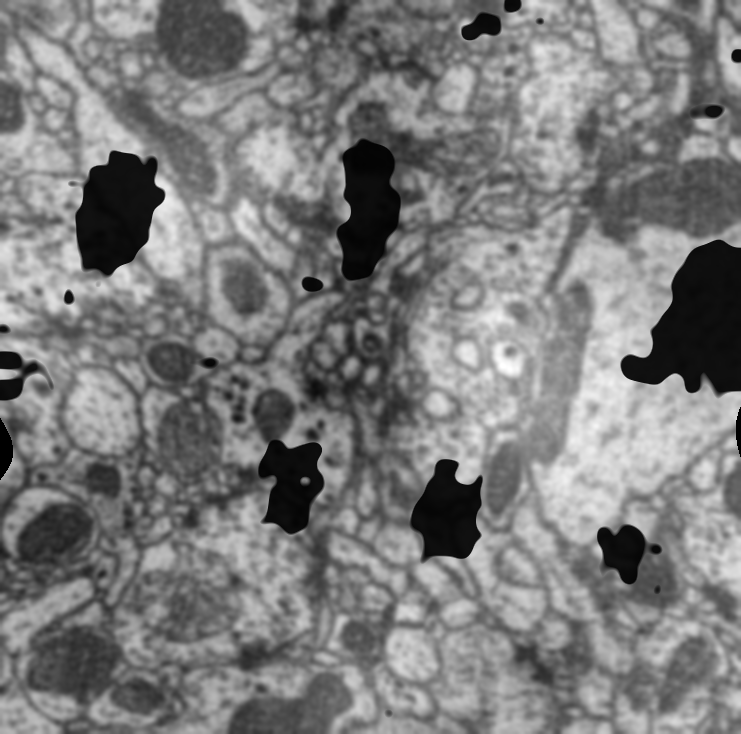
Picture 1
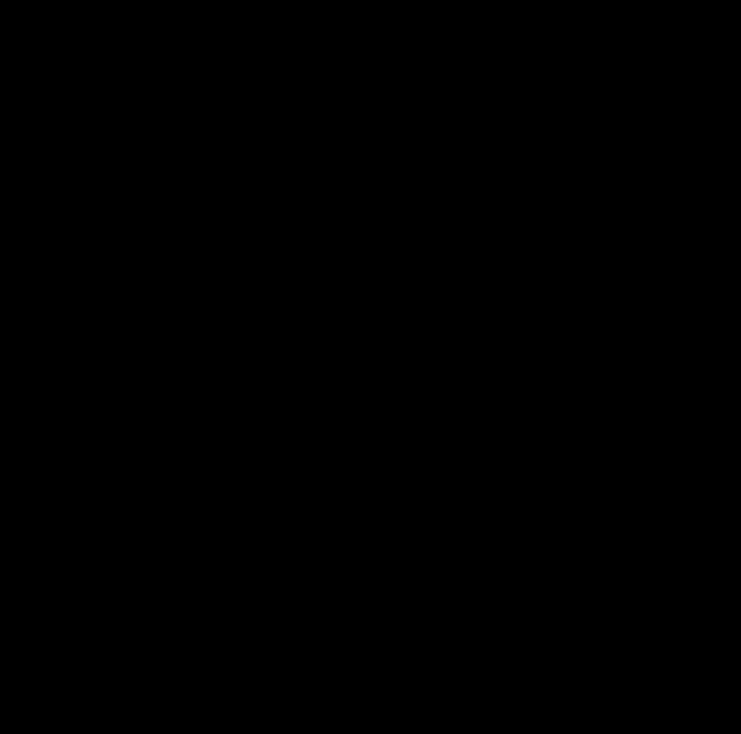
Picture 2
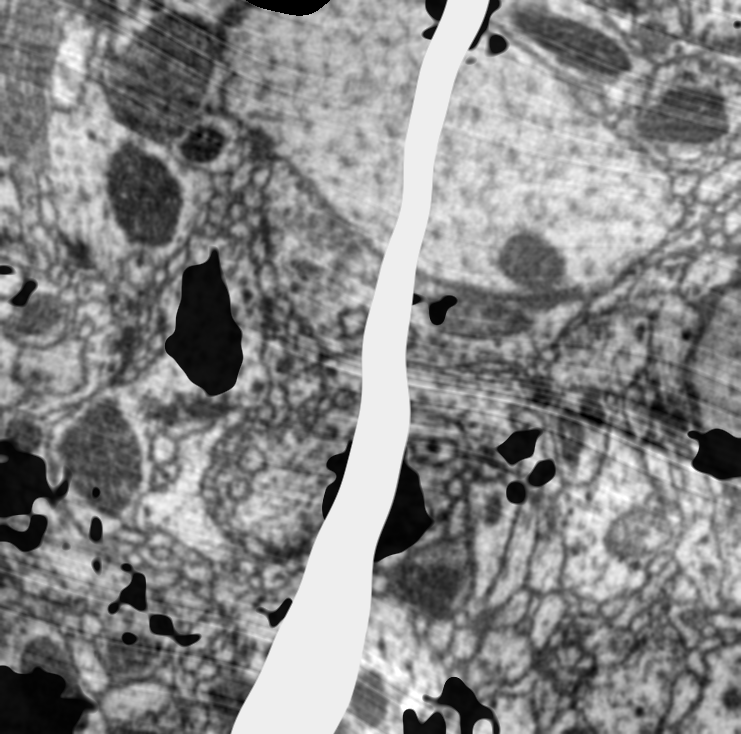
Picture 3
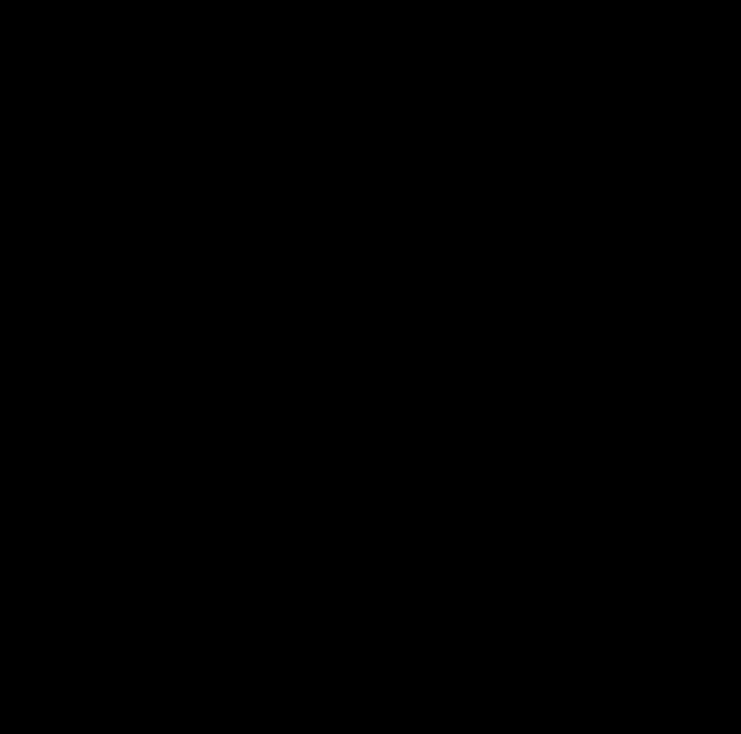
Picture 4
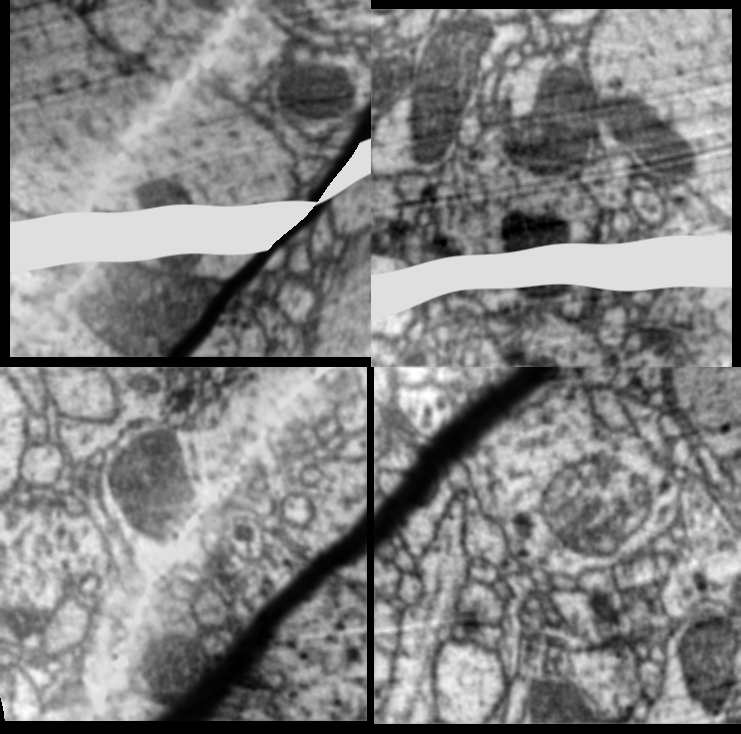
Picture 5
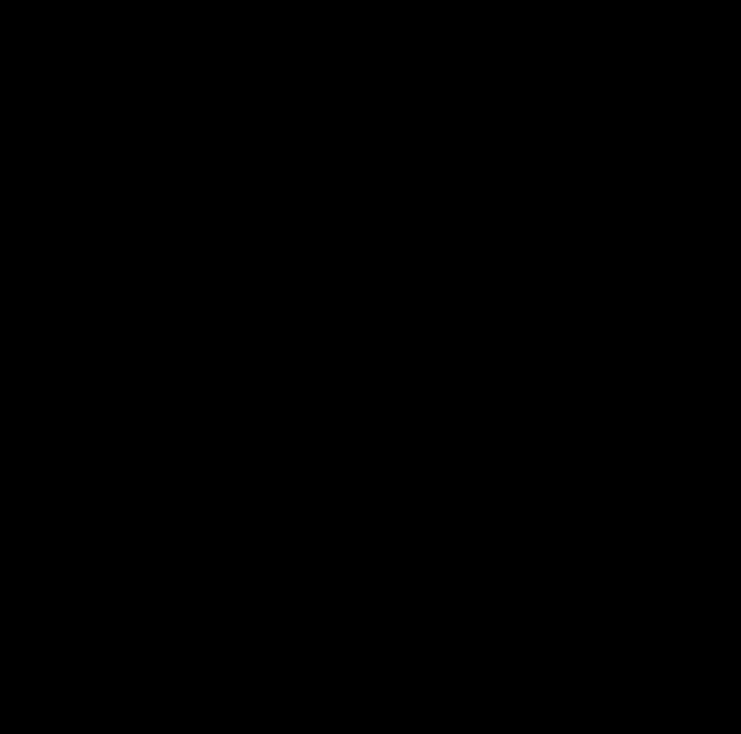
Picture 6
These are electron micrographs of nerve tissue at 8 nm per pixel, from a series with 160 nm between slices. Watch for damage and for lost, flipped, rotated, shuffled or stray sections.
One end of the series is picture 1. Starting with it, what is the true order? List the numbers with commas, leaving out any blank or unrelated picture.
1, 5, 3

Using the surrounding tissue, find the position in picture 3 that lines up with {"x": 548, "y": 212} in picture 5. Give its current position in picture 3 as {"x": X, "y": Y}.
{"x": 147, "y": 191}

